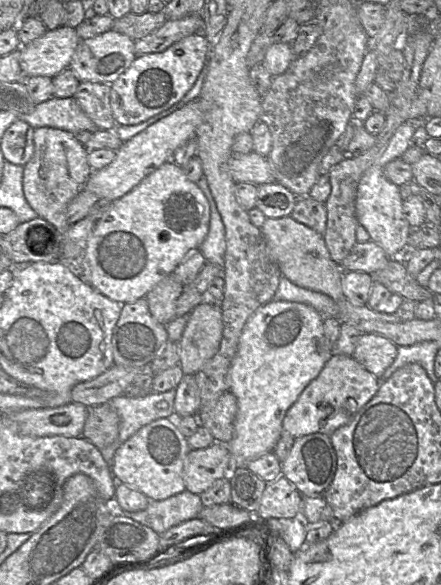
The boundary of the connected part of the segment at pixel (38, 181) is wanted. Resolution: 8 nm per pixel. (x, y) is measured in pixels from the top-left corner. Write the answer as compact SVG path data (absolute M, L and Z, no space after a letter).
M52 127L34 129L34 153L23 167L24 196L38 216L53 224L62 234L70 226L67 207L84 189L93 171L87 155L86 147L71 132Z

